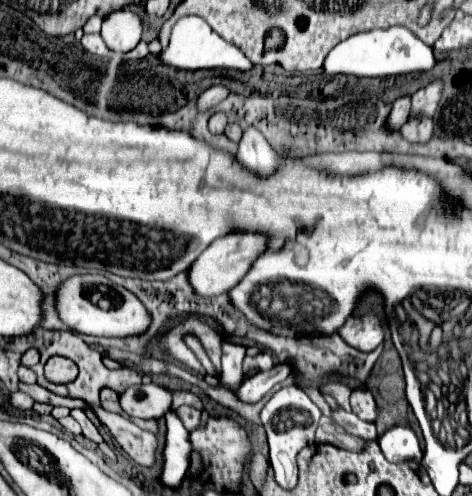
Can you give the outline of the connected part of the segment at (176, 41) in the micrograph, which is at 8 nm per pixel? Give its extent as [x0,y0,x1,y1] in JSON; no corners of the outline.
[160,16,254,72]

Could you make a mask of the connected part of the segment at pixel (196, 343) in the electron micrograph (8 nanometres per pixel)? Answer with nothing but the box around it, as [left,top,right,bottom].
[184,334,217,375]

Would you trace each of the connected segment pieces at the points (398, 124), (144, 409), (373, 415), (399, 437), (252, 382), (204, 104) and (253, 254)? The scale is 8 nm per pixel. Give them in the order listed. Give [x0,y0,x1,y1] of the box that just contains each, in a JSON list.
[[386,96,410,130],[120,384,172,418],[350,388,380,422],[380,426,422,462],[236,364,290,404],[198,86,228,112],[190,232,268,296]]

